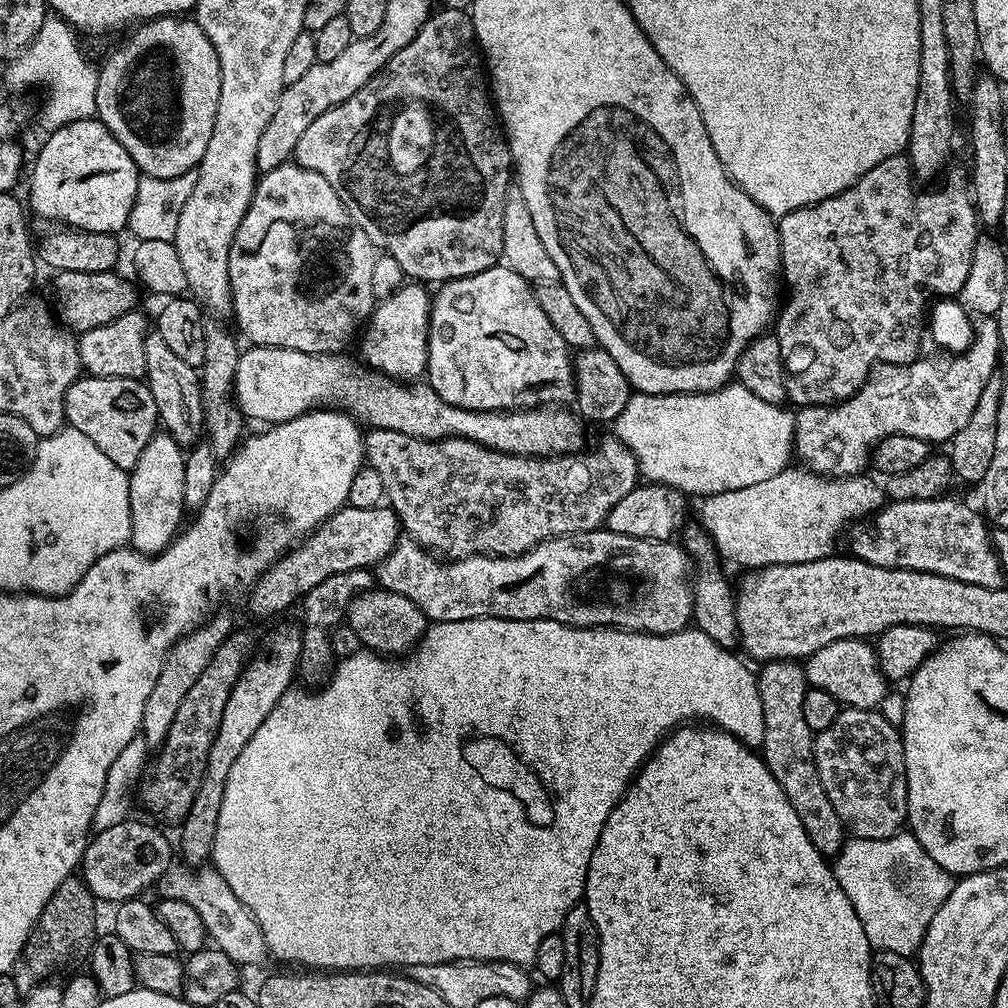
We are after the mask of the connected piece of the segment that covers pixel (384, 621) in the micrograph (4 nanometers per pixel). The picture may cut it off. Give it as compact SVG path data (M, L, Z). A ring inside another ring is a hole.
M373 586L367 592L360 592L353 598L346 613L346 624L352 627L353 634L364 643L361 645L365 649L381 653L389 658L411 652L430 627L428 617L422 614L422 610L418 606L414 606L414 602L410 602L410 598L402 598L402 594L379 586Z

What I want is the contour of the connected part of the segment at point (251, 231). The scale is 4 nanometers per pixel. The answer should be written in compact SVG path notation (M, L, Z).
M289 162L278 166L274 170L263 173L256 185L256 192L252 196L250 206L242 218L236 231L234 242L230 246L230 290L232 291L232 308L236 312L236 324L239 335L252 346L262 348L285 348L286 350L302 350L311 356L327 356L340 354L344 347L352 340L352 335L361 331L362 325L372 315L374 301L370 290L374 262L378 255L377 249L370 242L370 238L350 218L346 206L342 206L342 198L322 178L322 174L314 174L314 170L306 170L302 165Z

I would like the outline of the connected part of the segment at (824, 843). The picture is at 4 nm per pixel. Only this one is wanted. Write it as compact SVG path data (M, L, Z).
M770 660L761 668L764 669L759 669L756 681L758 694L762 698L762 718L766 722L762 759L770 774L774 774L778 786L782 786L790 806L794 806L794 814L798 814L798 822L802 822L806 838L810 838L821 856L834 858L846 843L846 829L816 769L812 749L814 733L810 726L806 726L806 718L802 714L802 698L806 698L810 687L803 663L795 660Z

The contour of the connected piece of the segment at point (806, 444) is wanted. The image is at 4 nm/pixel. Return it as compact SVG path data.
M975 317L974 325L975 336L965 352L928 357L925 355L908 364L877 364L868 375L867 382L848 399L831 406L809 404L801 407L795 413L795 459L805 469L820 476L859 476L865 471L864 467L869 467L876 445L887 436L909 436L929 442L951 441L952 436L958 434L962 426L966 426L970 414L974 414L974 406L978 406L978 398L981 397L982 390L986 390L986 382L997 375L1000 363L1000 335L996 317Z

